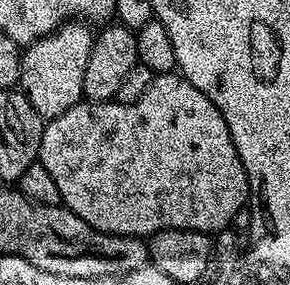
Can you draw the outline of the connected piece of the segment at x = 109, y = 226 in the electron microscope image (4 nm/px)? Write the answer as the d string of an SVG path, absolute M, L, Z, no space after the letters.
M182 74L156 75L154 82L149 86L149 90L145 90L145 94L141 94L141 98L137 98L137 102L133 102L132 104L120 104L118 102L80 102L72 106L69 110L65 110L65 114L46 121L43 125L43 137L41 138L41 146L39 147L38 163L43 164L45 170L49 170L49 175L53 178L53 182L57 182L57 190L61 190L61 198L66 208L73 214L77 214L85 222L89 222L89 226L93 226L102 232L107 232L110 236L150 238L154 232L160 232L162 228L180 228L181 230L197 230L198 232L214 234L228 227L228 225L232 223L231 219L233 219L242 208L244 211L245 205L249 200L249 185L247 175L245 174L245 166L237 154L237 146L233 146L233 138L229 134L229 126L225 126L225 118L221 114L221 110L217 110L217 106L213 106L213 102L209 102L209 98L205 98L205 94L201 94L201 90L197 90L197 86L190 84Z

